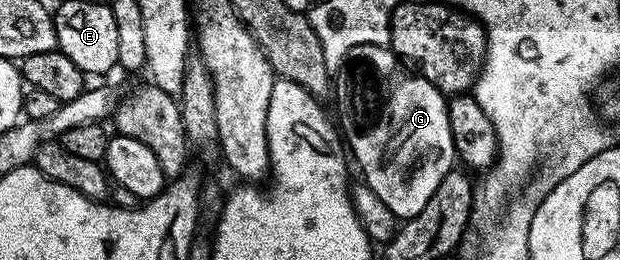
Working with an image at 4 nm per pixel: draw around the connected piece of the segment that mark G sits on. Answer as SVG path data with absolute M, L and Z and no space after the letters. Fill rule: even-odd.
M422 76L420 84L404 82L394 94L382 124L370 132L368 140L354 140L350 156L364 171L363 183L368 184L396 217L406 221L418 214L418 210L430 202L430 194L438 190L438 182L453 171L457 159L450 134L448 100L444 93L439 92L425 76ZM398 96L402 100L396 100Z

